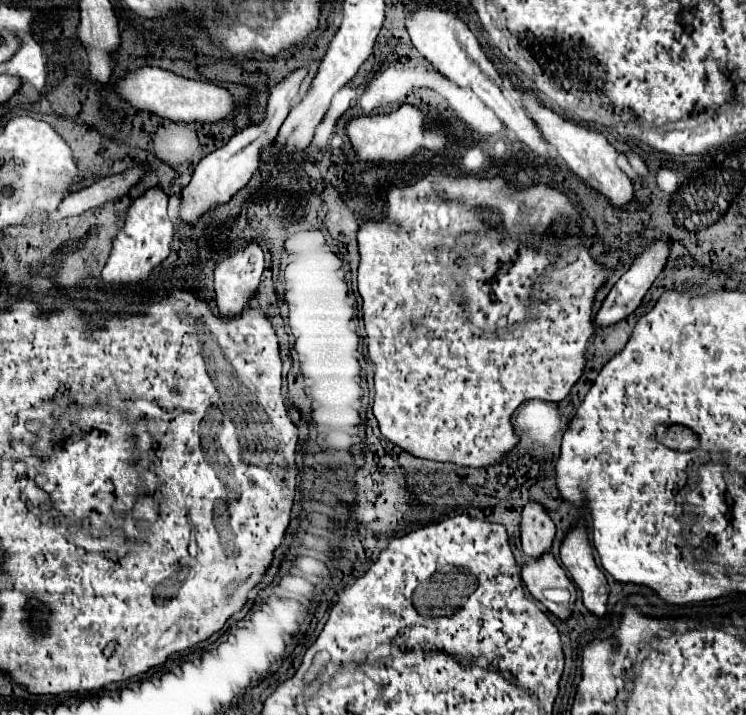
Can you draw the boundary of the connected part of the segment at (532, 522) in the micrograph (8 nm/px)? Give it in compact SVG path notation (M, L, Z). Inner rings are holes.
M529 501L521 511L521 545L525 555L539 557L551 549L553 537L555 523L547 515L547 509L537 501Z

